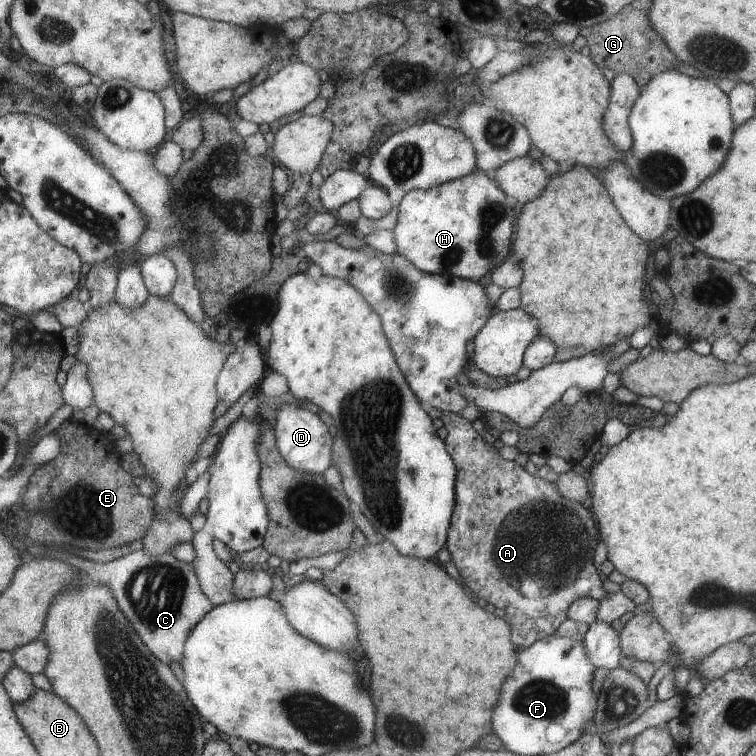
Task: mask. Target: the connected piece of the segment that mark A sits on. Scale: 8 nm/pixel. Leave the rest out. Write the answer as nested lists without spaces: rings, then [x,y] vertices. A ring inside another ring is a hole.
[[[447,411],[437,412],[436,415],[444,423],[444,427],[448,431],[446,437],[447,449],[449,450],[452,460],[456,462],[456,468],[458,468],[456,478],[456,508],[454,508],[452,514],[452,522],[450,522],[450,530],[448,530],[448,540],[446,548],[452,555],[452,563],[460,570],[460,576],[464,580],[464,584],[480,598],[486,600],[486,604],[494,605],[496,608],[504,610],[506,613],[505,620],[508,625],[511,626],[511,641],[514,642],[515,646],[519,649],[526,649],[528,646],[535,644],[539,639],[544,639],[546,636],[554,635],[554,632],[558,630],[560,624],[567,620],[567,612],[570,610],[570,605],[574,600],[578,598],[594,598],[596,602],[604,600],[608,596],[608,592],[604,589],[603,580],[600,577],[599,570],[593,562],[594,552],[598,542],[600,541],[600,532],[596,528],[596,520],[589,508],[582,506],[582,503],[572,502],[567,499],[562,493],[558,492],[558,488],[554,483],[547,482],[546,480],[540,480],[535,475],[528,474],[525,470],[525,466],[518,464],[516,461],[508,461],[503,459],[498,450],[488,444],[474,428],[470,422],[466,420],[458,413],[452,413]],[[524,588],[536,588],[541,589],[538,596],[526,596],[524,594]]]

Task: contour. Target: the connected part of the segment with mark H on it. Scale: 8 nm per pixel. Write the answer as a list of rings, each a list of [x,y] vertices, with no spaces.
[[[478,169],[460,179],[440,184],[439,187],[414,189],[406,194],[398,206],[398,219],[392,230],[396,254],[404,256],[422,272],[478,282],[503,264],[506,254],[510,252],[510,234],[520,208],[521,205],[503,192],[492,175]]]

